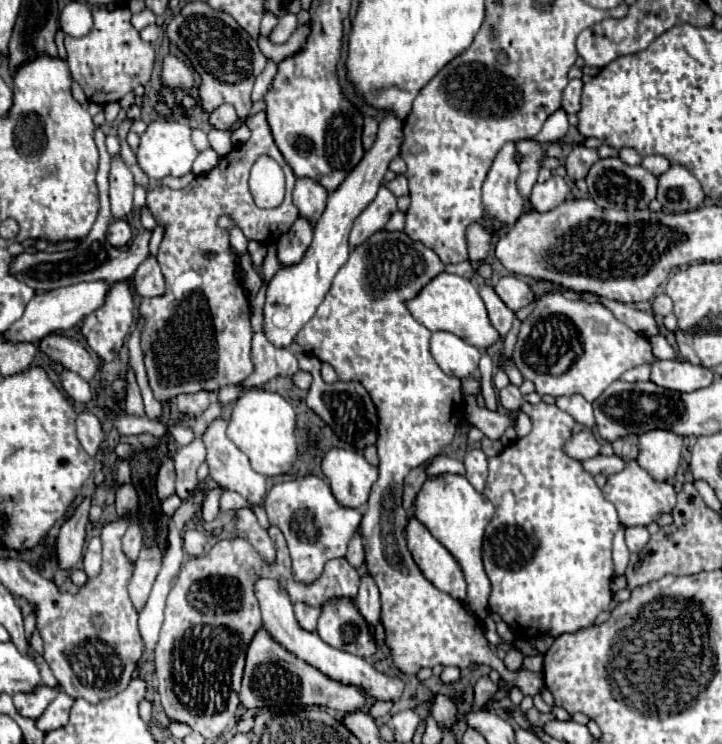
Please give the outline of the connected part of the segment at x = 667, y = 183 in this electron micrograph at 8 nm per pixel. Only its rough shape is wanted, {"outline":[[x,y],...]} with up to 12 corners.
{"outline":[[672,164],[658,178],[664,212],[702,204],[696,176]]}

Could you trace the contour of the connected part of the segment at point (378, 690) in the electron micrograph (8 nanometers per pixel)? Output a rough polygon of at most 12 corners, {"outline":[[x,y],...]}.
{"outline":[[278,580],[254,582],[266,630],[326,676],[396,702],[400,678],[300,628]]}

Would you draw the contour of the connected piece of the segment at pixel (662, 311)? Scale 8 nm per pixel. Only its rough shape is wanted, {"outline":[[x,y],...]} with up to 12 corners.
{"outline":[[666,294],[654,298],[652,310],[658,316],[672,312],[672,300]]}

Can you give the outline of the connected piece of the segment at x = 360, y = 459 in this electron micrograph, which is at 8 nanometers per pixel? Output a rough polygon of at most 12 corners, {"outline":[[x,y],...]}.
{"outline":[[332,448],[322,472],[344,508],[362,508],[378,478],[362,454]]}

